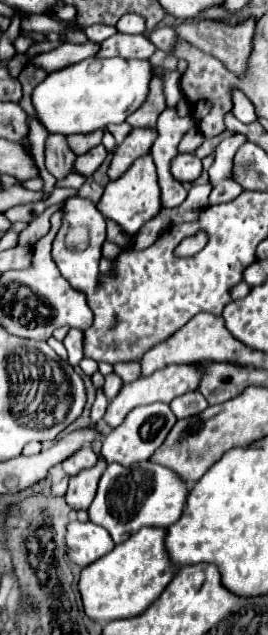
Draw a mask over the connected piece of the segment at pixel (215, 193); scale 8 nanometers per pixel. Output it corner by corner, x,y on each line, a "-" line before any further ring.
233,134
217,146
215,162
209,168
209,182
213,186
213,190
209,194
209,204
229,202
243,192
243,188
237,186
237,182
231,178
231,168
233,168
235,153
245,142
247,142
247,138
243,134

